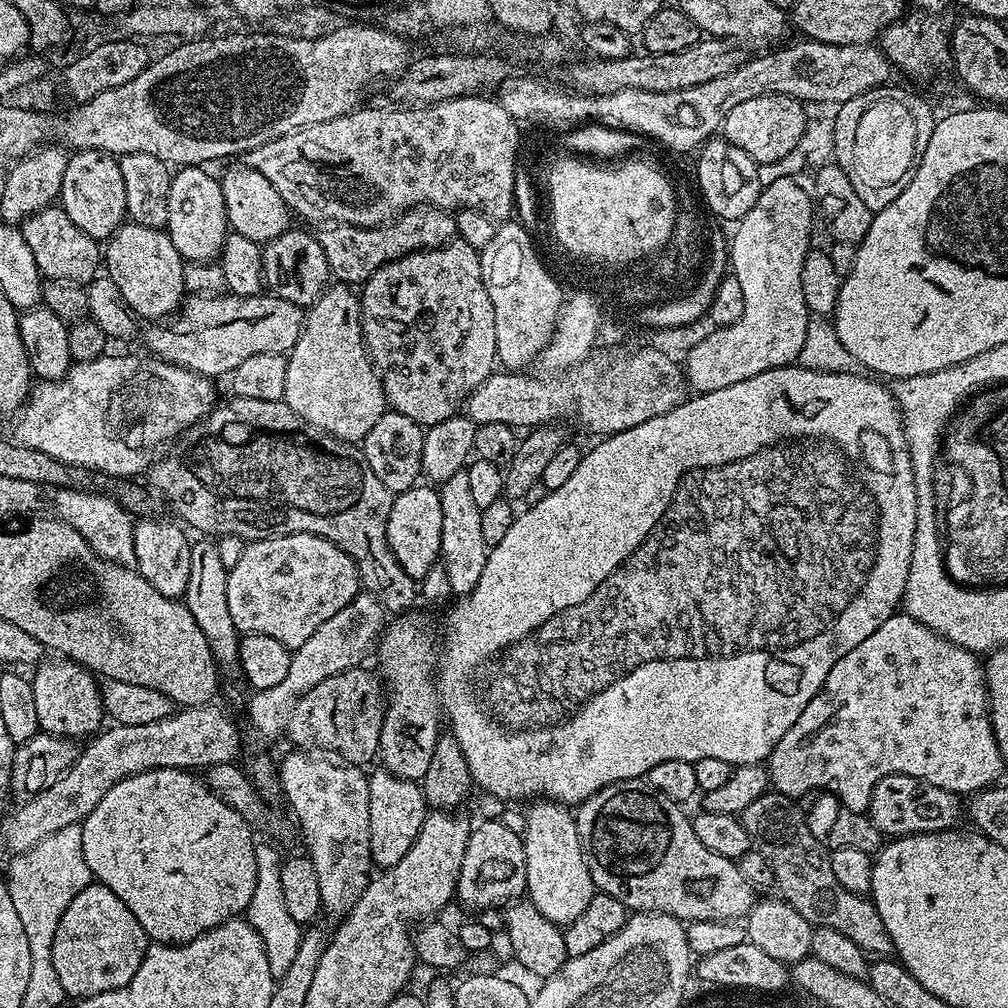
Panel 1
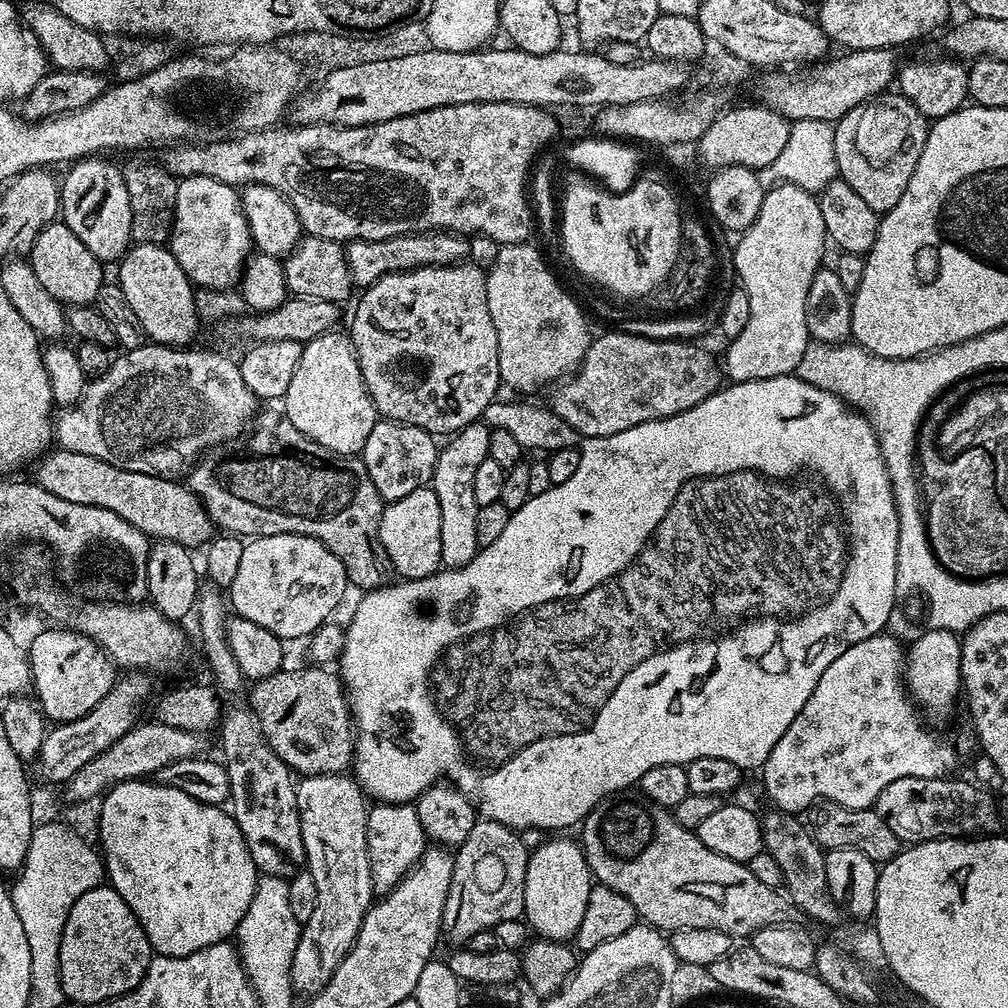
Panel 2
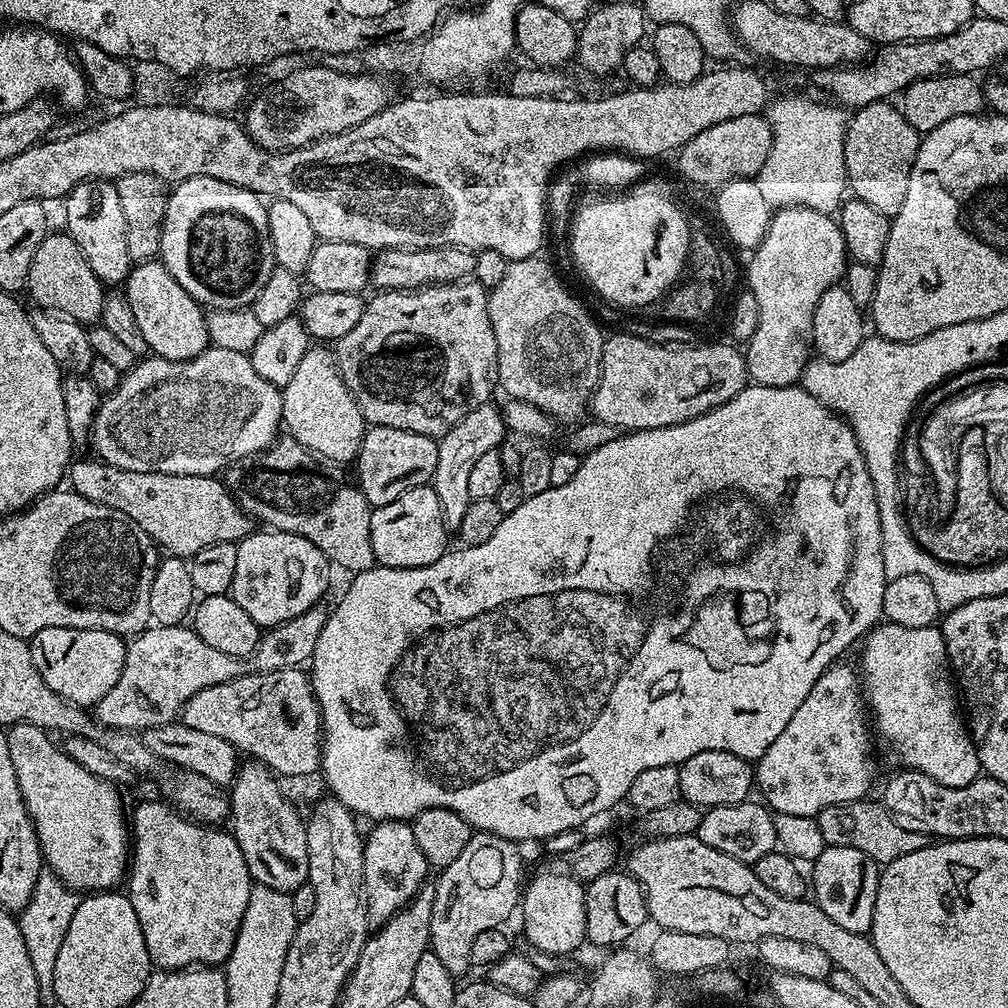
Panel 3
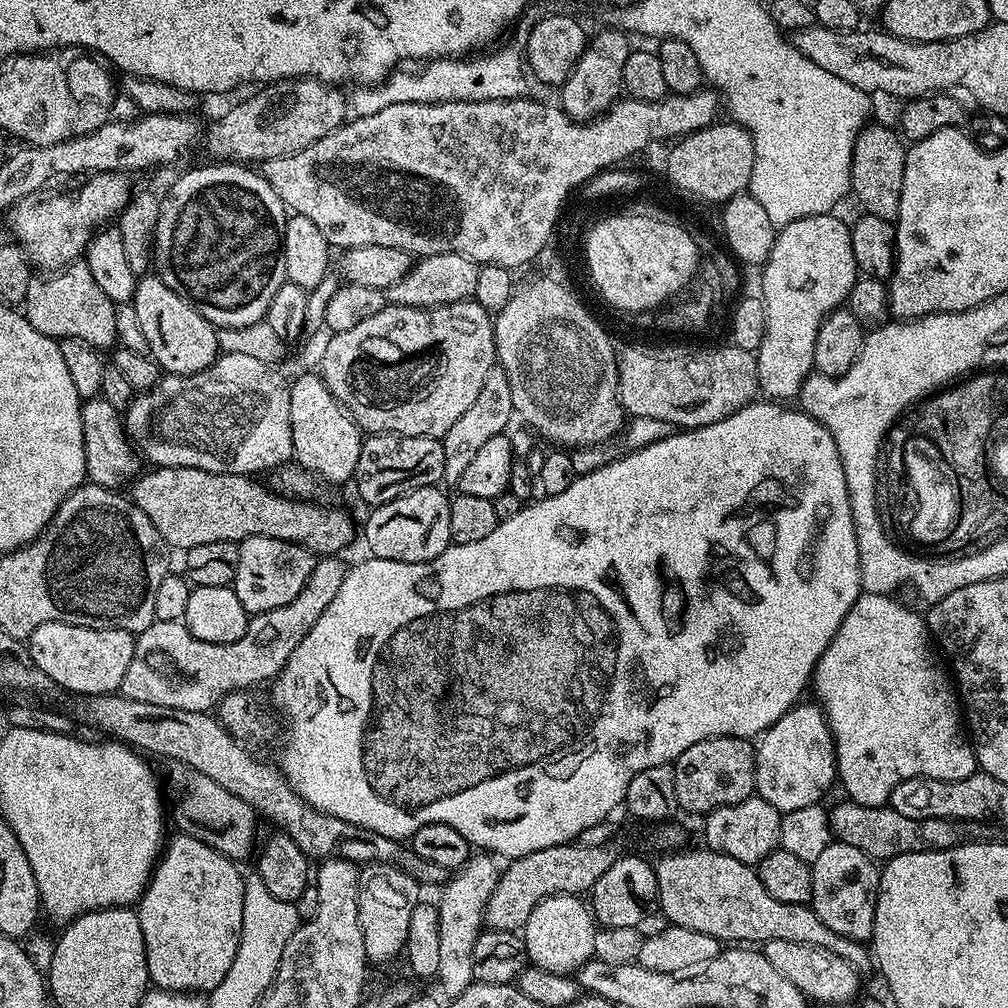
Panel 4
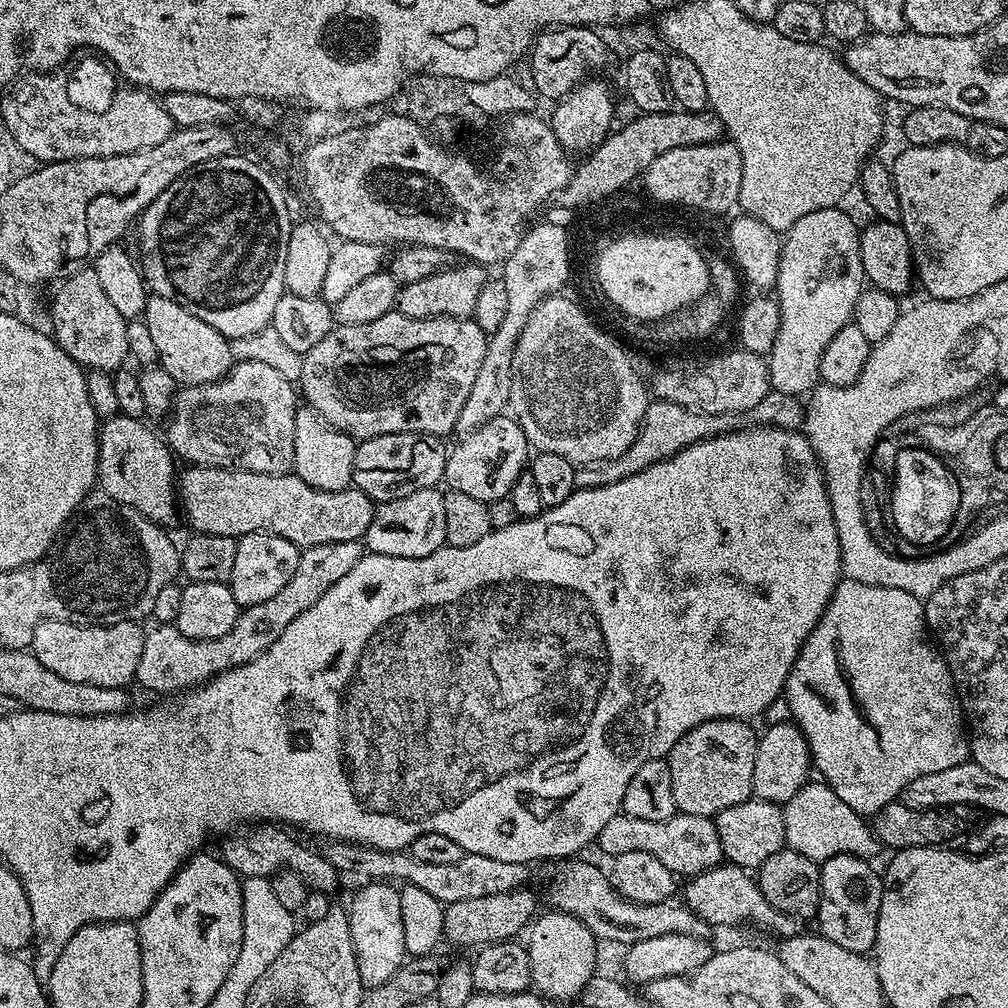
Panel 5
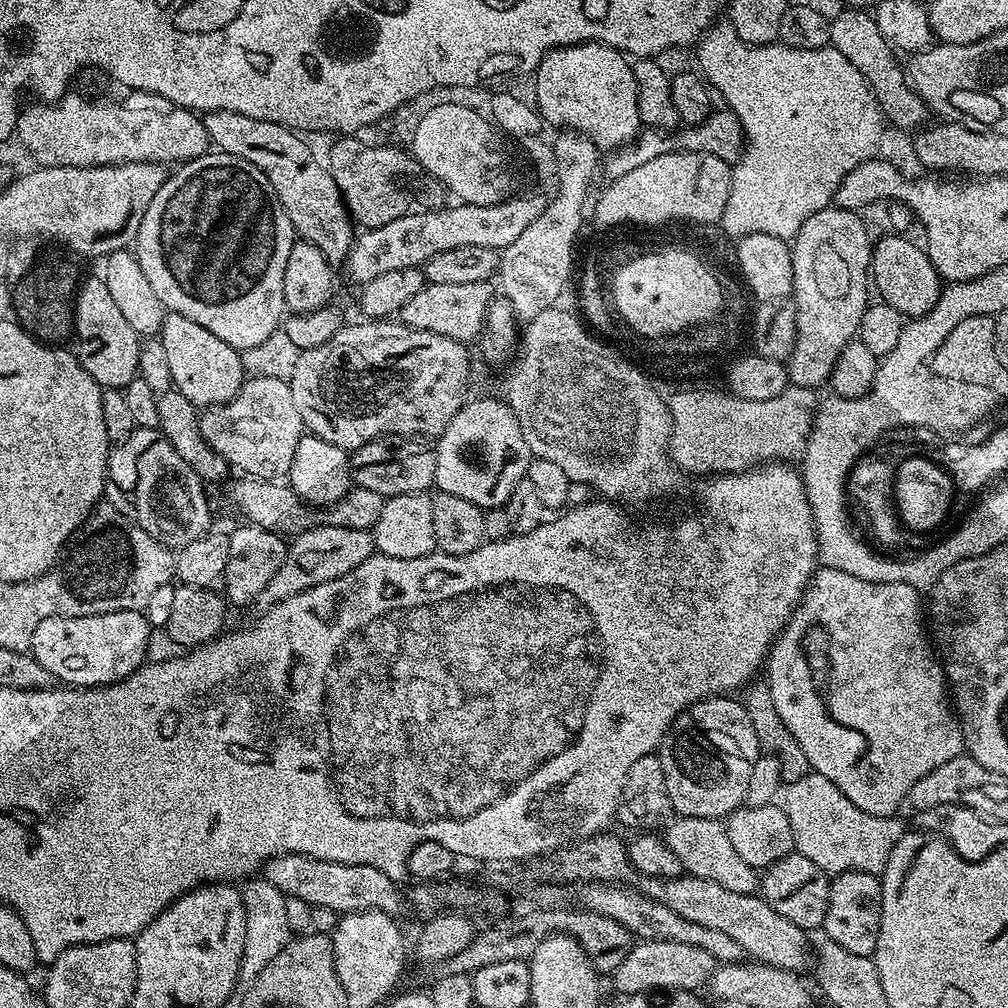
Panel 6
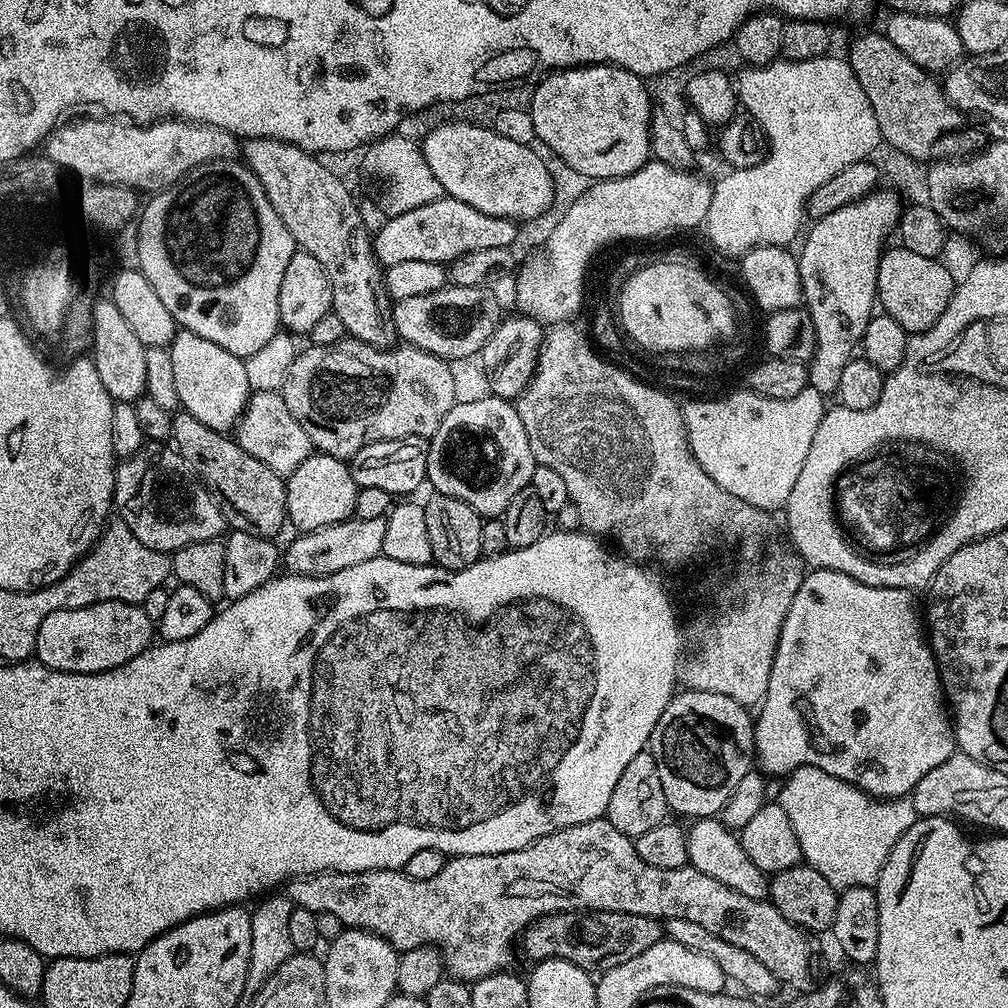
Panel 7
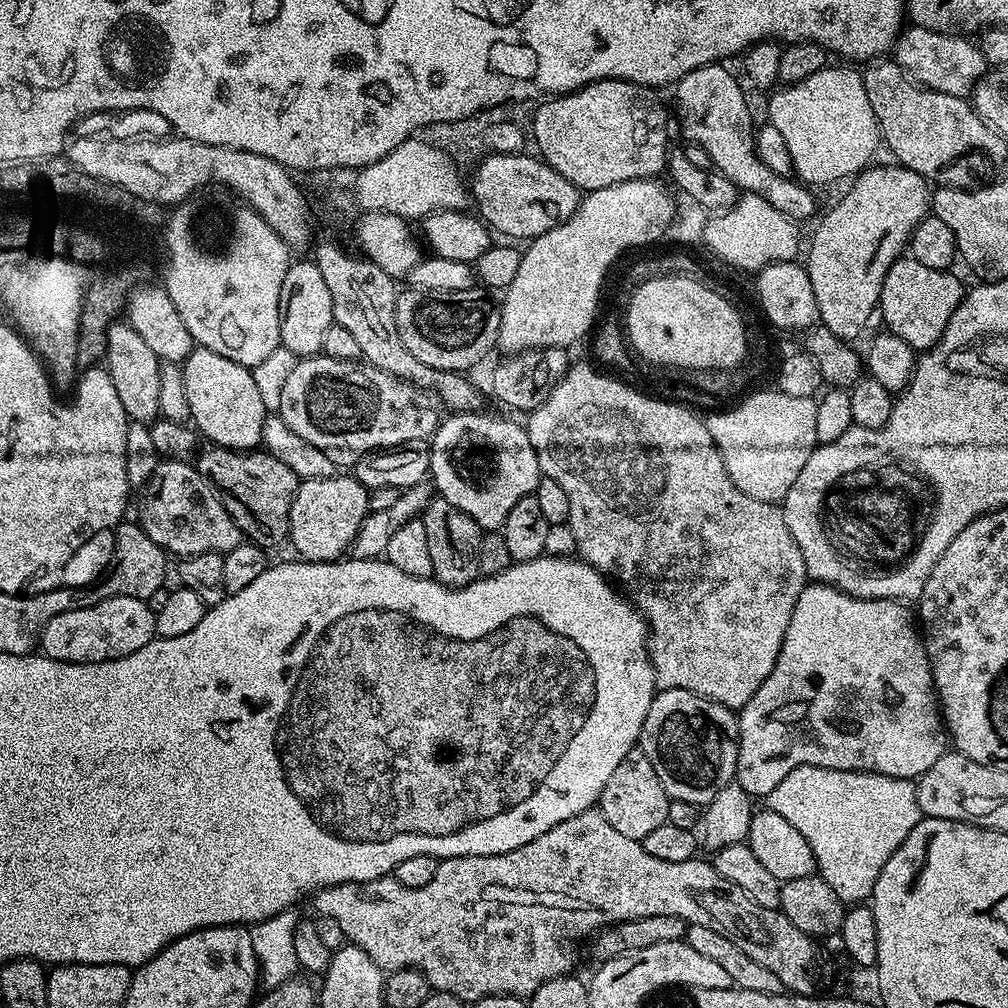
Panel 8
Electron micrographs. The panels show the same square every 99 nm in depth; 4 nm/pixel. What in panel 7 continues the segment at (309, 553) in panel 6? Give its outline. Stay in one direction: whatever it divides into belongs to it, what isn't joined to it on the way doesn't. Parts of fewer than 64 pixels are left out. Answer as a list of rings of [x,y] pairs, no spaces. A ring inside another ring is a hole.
[[[356,516],[337,524],[331,524],[325,528],[319,528],[313,532],[305,532],[297,535],[295,538],[297,540],[289,546],[288,552],[286,548],[286,551],[283,553],[283,567],[289,573],[297,576],[329,576],[338,570],[346,570],[346,566],[358,566],[358,562],[370,562],[375,556],[381,555],[382,542],[386,539],[386,519]]]

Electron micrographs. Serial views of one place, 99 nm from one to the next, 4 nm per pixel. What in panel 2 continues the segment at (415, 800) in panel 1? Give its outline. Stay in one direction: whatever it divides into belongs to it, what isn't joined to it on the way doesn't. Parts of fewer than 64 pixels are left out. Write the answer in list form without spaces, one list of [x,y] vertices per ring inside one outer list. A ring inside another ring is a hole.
[[[373,803],[368,808],[366,822],[366,850],[373,893],[383,894],[398,886],[400,879],[424,857],[425,847],[426,837],[422,830],[422,822],[418,822],[415,803]]]

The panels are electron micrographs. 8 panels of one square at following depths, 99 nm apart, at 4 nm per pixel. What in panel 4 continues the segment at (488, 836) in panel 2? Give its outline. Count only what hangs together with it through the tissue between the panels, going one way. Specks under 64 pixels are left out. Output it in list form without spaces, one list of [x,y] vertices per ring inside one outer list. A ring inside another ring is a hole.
[[[469,855],[468,861],[455,869],[443,885],[444,893],[436,908],[439,953],[438,974],[434,980],[435,983],[440,983],[441,990],[448,998],[462,994],[462,990],[466,990],[474,982],[474,942],[485,927],[484,907],[488,905],[490,894],[494,894],[502,875],[501,865],[496,865],[497,861],[489,856]]]

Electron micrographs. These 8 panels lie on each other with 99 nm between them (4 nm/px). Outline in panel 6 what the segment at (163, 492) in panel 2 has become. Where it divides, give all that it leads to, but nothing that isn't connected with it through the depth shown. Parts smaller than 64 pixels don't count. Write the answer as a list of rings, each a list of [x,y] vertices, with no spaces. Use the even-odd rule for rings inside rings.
[[[244,476],[231,481],[232,489],[228,492],[228,500],[236,507],[236,512],[249,524],[256,524],[271,532],[281,534],[299,534],[308,528],[316,528],[319,524],[342,526],[350,530],[371,530],[382,514],[382,506],[386,497],[374,490],[351,487],[338,502],[324,507],[307,504],[298,494],[294,494],[287,482],[279,479],[261,480],[255,476]]]

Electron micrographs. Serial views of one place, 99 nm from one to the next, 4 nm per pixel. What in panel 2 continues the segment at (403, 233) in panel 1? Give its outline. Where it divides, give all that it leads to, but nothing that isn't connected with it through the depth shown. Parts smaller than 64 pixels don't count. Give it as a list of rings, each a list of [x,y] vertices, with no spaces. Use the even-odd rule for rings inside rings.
[[[411,232],[409,236],[395,236],[385,240],[349,240],[344,253],[350,266],[352,283],[363,290],[383,276],[395,272],[409,272],[426,266],[446,266],[467,261],[468,243],[459,232]]]

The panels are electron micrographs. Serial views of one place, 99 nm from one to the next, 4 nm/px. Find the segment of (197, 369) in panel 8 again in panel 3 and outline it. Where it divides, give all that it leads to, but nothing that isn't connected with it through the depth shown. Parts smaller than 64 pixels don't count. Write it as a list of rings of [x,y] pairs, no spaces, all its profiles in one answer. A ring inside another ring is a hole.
[[[159,259],[135,265],[128,273],[126,291],[130,310],[134,310],[134,318],[138,318],[138,330],[142,330],[142,338],[146,338],[151,355],[161,356],[167,360],[189,360],[210,347],[204,321],[205,309],[197,300],[190,298],[190,294],[186,294],[186,290],[182,290],[178,282],[174,282],[174,274],[170,274],[170,270],[166,270],[166,266],[161,264]]]

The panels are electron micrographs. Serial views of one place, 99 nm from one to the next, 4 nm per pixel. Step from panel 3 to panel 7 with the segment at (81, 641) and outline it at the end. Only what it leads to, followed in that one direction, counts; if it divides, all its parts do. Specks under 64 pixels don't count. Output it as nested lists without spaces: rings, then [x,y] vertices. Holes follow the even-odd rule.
[[[125,600],[98,602],[78,610],[54,610],[54,614],[46,614],[42,626],[38,626],[34,656],[39,663],[54,670],[77,672],[78,674],[105,672],[122,666],[126,662],[130,662],[130,658],[145,652],[153,643],[152,636],[154,640],[154,623],[146,616],[141,605],[128,604]]]

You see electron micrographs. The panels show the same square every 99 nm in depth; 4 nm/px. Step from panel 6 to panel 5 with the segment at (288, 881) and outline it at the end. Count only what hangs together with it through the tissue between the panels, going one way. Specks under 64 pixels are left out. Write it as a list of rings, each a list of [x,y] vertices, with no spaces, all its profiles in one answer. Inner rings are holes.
[[[256,822],[251,826],[241,827],[235,834],[223,837],[222,859],[225,864],[230,865],[233,872],[241,877],[266,876],[271,878],[283,870],[298,874],[298,878],[313,892],[335,893],[335,888],[342,880],[341,873],[337,872],[334,866],[330,866],[330,862],[326,862],[326,858],[318,850],[299,844],[291,834],[293,835],[291,831],[272,822]]]

